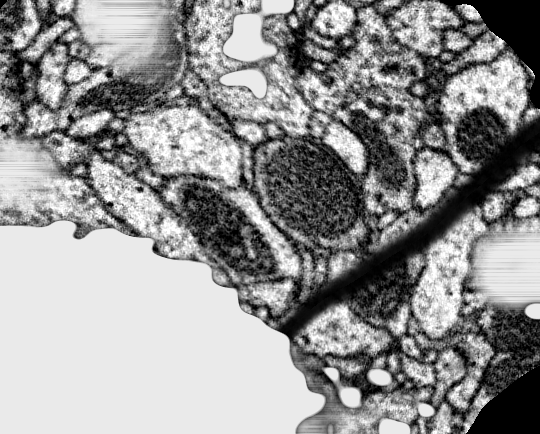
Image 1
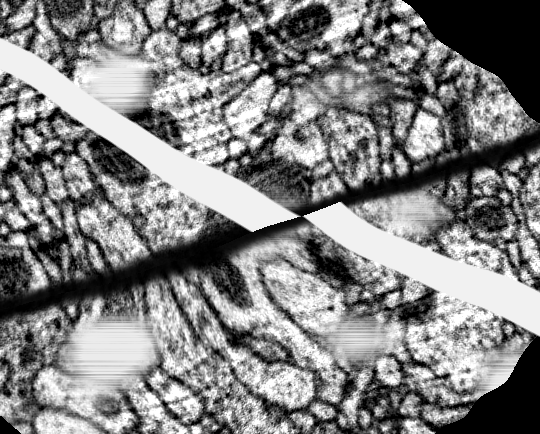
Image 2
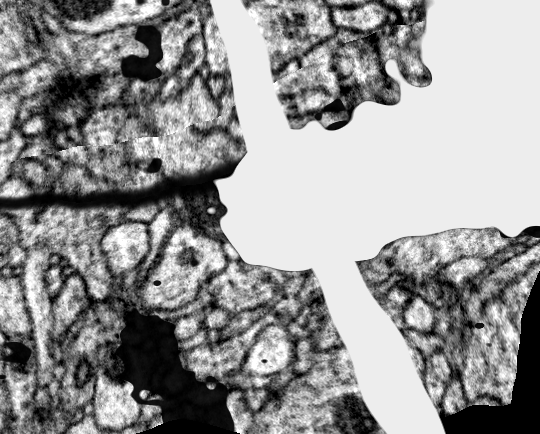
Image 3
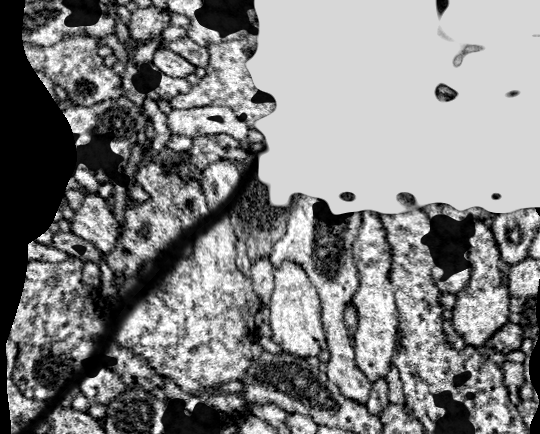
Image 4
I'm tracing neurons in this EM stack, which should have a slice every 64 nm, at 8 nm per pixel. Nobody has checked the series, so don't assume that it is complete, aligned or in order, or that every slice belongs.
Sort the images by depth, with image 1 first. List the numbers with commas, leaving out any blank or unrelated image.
1, 4, 2, 3

